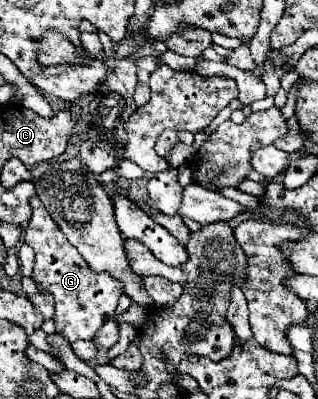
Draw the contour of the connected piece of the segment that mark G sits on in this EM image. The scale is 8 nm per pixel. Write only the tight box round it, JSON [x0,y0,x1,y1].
[23,198,123,342]

